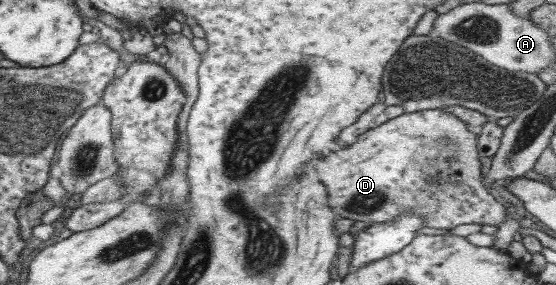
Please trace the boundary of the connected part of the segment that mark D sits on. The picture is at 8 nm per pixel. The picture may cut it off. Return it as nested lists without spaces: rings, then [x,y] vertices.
[[[444,109],[422,110],[403,113],[398,117],[390,117],[387,119],[387,122],[375,128],[370,128],[363,134],[361,133],[357,141],[349,145],[349,148],[329,154],[329,156],[317,166],[317,172],[319,172],[319,176],[321,176],[321,182],[323,182],[325,188],[327,188],[329,208],[331,208],[337,216],[341,216],[341,218],[350,218],[355,221],[363,220],[363,222],[368,223],[389,222],[390,220],[394,220],[396,216],[400,216],[402,212],[414,212],[414,214],[418,214],[418,216],[424,218],[424,226],[428,226],[429,228],[445,228],[445,230],[455,228],[455,226],[459,226],[459,224],[487,224],[487,226],[500,227],[508,219],[505,205],[497,201],[483,184],[484,177],[481,175],[481,162],[479,161],[479,154],[477,153],[477,131]]]

